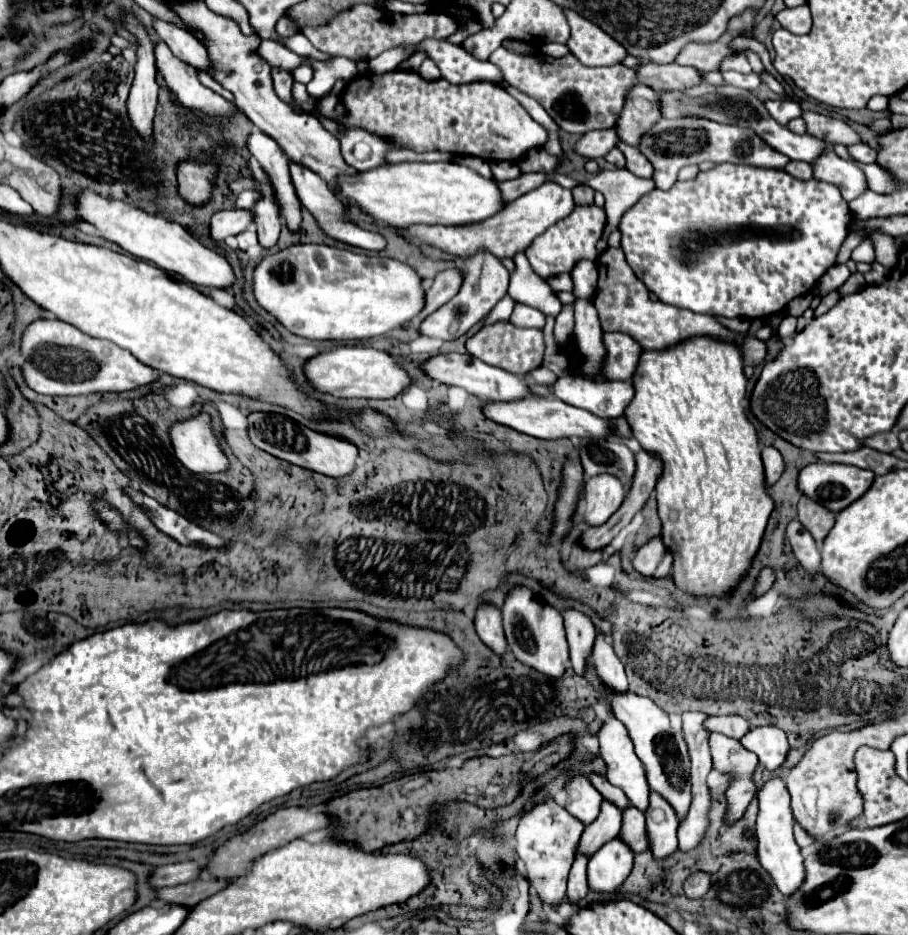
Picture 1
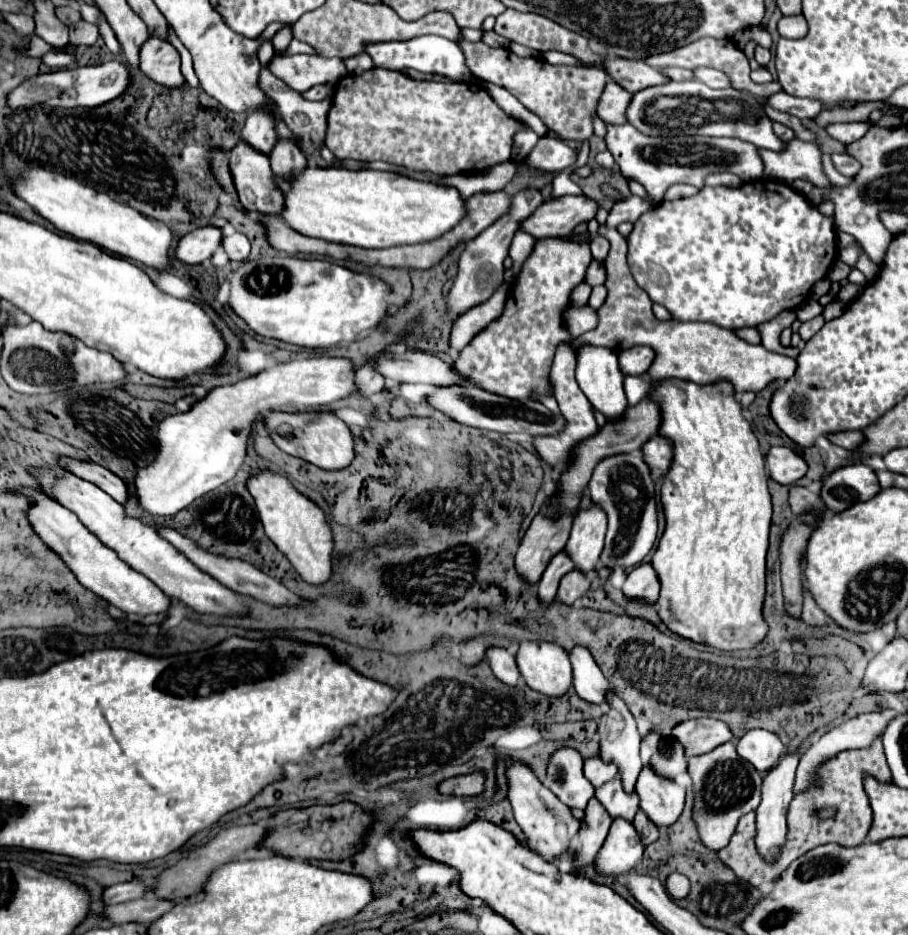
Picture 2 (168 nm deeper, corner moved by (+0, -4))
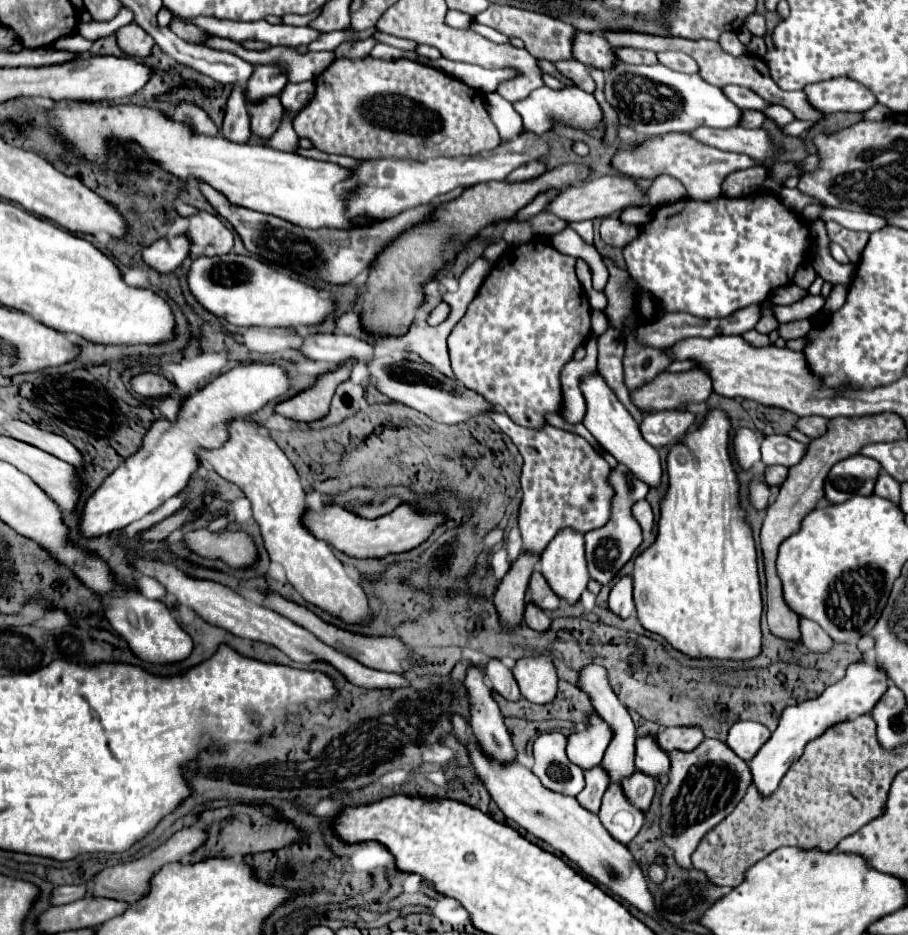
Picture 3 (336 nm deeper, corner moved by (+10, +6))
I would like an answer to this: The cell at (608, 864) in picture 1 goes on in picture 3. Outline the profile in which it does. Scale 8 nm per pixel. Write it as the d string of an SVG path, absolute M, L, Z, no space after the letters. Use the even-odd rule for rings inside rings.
M609 784L607 792L603 794L599 818L607 832L611 832L611 836L623 844L629 844L645 822L645 814L629 802L621 784Z

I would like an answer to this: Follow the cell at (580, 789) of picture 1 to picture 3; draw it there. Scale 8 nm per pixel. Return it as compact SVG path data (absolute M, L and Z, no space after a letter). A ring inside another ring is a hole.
M559 732L541 734L533 742L533 774L545 788L567 796L577 796L585 788L585 778L583 770L567 758L565 744L567 738Z

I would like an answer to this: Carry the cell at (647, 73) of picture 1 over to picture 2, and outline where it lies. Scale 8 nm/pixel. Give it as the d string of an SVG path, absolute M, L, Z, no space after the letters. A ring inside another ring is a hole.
M605 56L603 66L609 70L609 74L613 74L613 80L619 86L623 86L625 90L629 90L633 94L637 90L645 90L649 86L659 86L659 84L669 82L669 78L661 70L657 70L645 62L625 62L621 58L613 60L613 58Z

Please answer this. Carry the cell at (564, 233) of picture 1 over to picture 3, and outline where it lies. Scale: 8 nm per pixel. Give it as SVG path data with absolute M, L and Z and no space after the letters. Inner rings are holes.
M539 240L509 248L491 268L465 316L449 336L449 356L455 378L465 384L465 388L481 394L491 406L503 410L515 424L543 428L547 424L545 416L559 414L559 408L563 408L559 380L563 364L573 360L575 350L591 336L591 306L583 294L583 286L575 276L575 258Z

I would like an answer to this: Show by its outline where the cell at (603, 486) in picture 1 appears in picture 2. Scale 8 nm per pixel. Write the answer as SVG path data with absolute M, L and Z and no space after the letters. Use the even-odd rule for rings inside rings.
M593 502L589 508L577 512L571 538L565 546L577 570L581 568L583 572L591 572L597 568L605 532L607 532L607 512L603 510L601 504Z

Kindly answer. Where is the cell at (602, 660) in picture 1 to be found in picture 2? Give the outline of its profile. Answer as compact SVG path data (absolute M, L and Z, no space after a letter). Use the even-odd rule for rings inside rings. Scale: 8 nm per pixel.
M607 690L607 706L611 708L609 712L605 712L601 718L599 718L599 754L603 758L603 762L607 764L615 764L619 768L619 778L621 778L621 784L623 784L623 790L627 794L635 792L635 784L637 784L637 776L643 768L641 764L641 758L639 758L639 744L641 744L641 734L637 732L637 724L635 724L635 718L633 714L629 714L629 708L627 704L615 694L615 690Z

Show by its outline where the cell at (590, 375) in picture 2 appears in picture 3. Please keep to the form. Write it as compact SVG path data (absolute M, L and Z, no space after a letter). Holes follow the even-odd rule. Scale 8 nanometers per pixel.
M593 374L583 380L581 384L583 396L587 400L587 414L585 414L585 428L595 436L595 440L619 462L627 468L629 474L633 474L637 480L645 482L649 488L657 488L661 484L661 462L657 450L643 440L639 432L639 424L631 418L631 414L625 410L625 406L617 400L617 396L611 392L611 388L605 384L601 374Z

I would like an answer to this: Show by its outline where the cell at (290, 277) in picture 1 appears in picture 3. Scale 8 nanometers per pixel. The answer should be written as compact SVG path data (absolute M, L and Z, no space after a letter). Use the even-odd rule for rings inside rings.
M215 256L197 258L187 272L189 292L195 300L217 318L225 318L233 326L269 326L295 328L313 326L329 318L335 310L331 298L321 298L319 290L295 276L291 270L275 270L271 264L253 256Z

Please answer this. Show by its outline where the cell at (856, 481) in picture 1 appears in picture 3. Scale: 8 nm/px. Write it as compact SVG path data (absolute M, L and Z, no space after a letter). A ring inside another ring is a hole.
M855 454L837 462L827 480L825 480L825 496L829 502L839 504L849 500L855 494L869 496L873 494L873 486L881 472L881 464L873 458Z

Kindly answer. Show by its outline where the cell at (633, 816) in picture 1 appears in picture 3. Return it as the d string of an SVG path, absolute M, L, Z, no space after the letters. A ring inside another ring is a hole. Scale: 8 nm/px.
M635 770L631 776L623 778L621 780L621 786L627 794L627 798L639 806L639 810L647 812L651 800L653 800L653 794L655 794L655 780L639 770Z

